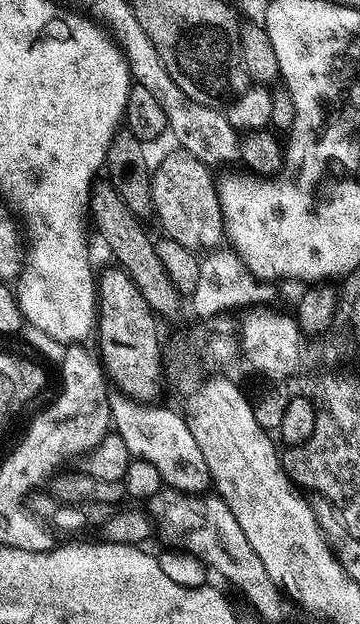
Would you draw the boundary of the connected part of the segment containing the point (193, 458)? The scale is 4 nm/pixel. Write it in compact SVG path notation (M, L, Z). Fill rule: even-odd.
M119 392L111 395L110 404L113 429L123 439L131 457L151 462L167 487L194 495L201 495L211 487L204 454L179 411L158 408L159 405L133 400Z

